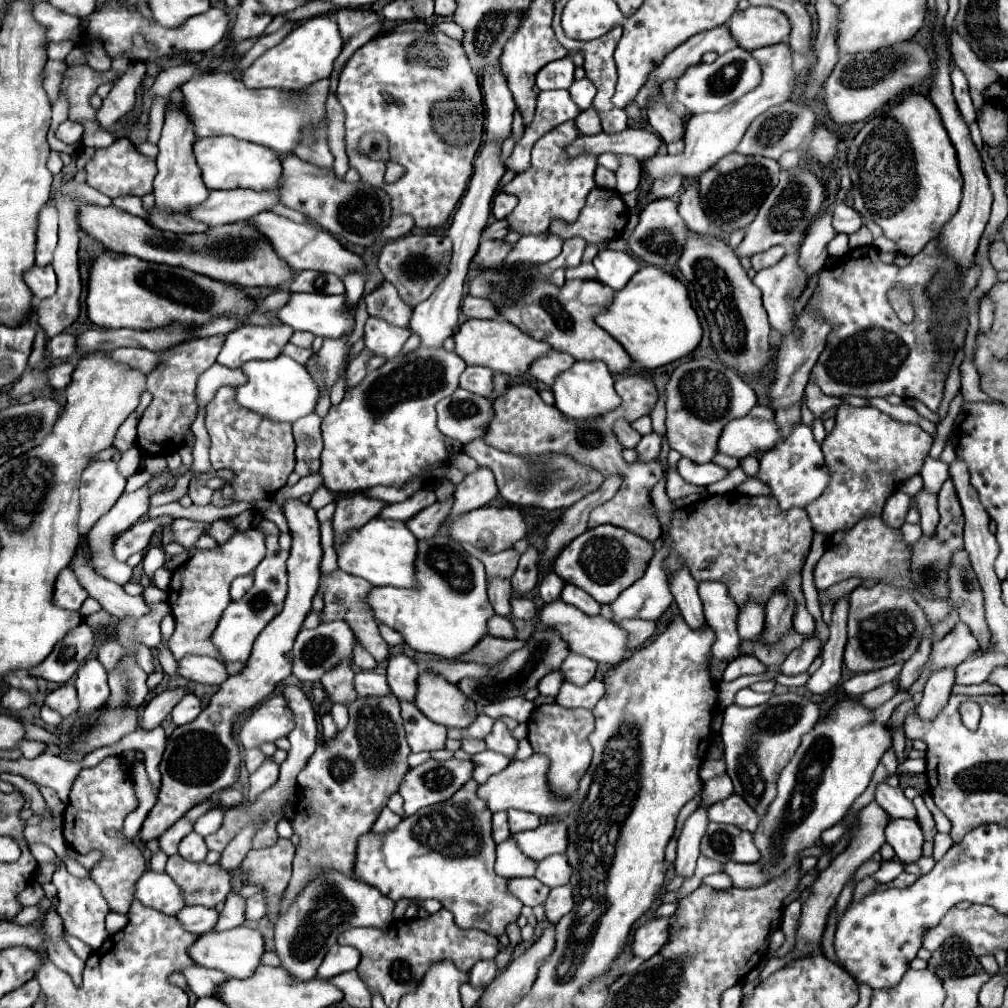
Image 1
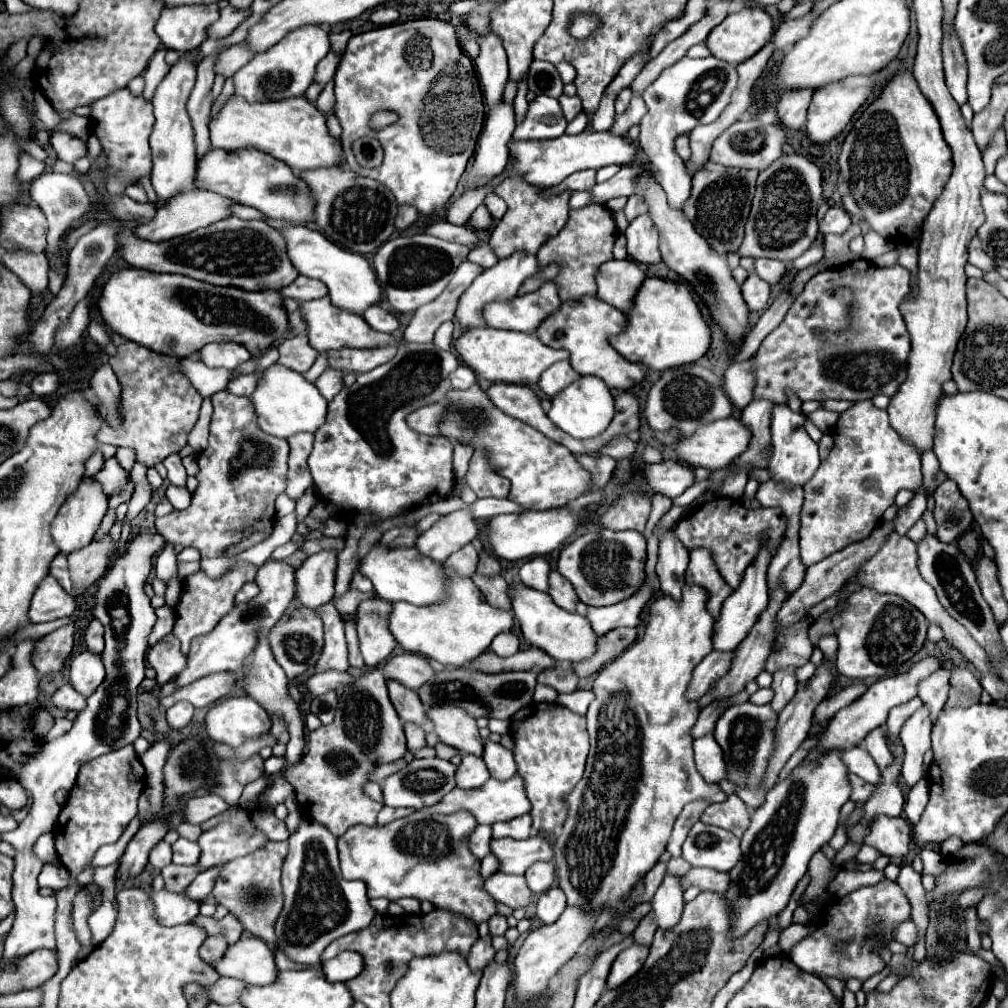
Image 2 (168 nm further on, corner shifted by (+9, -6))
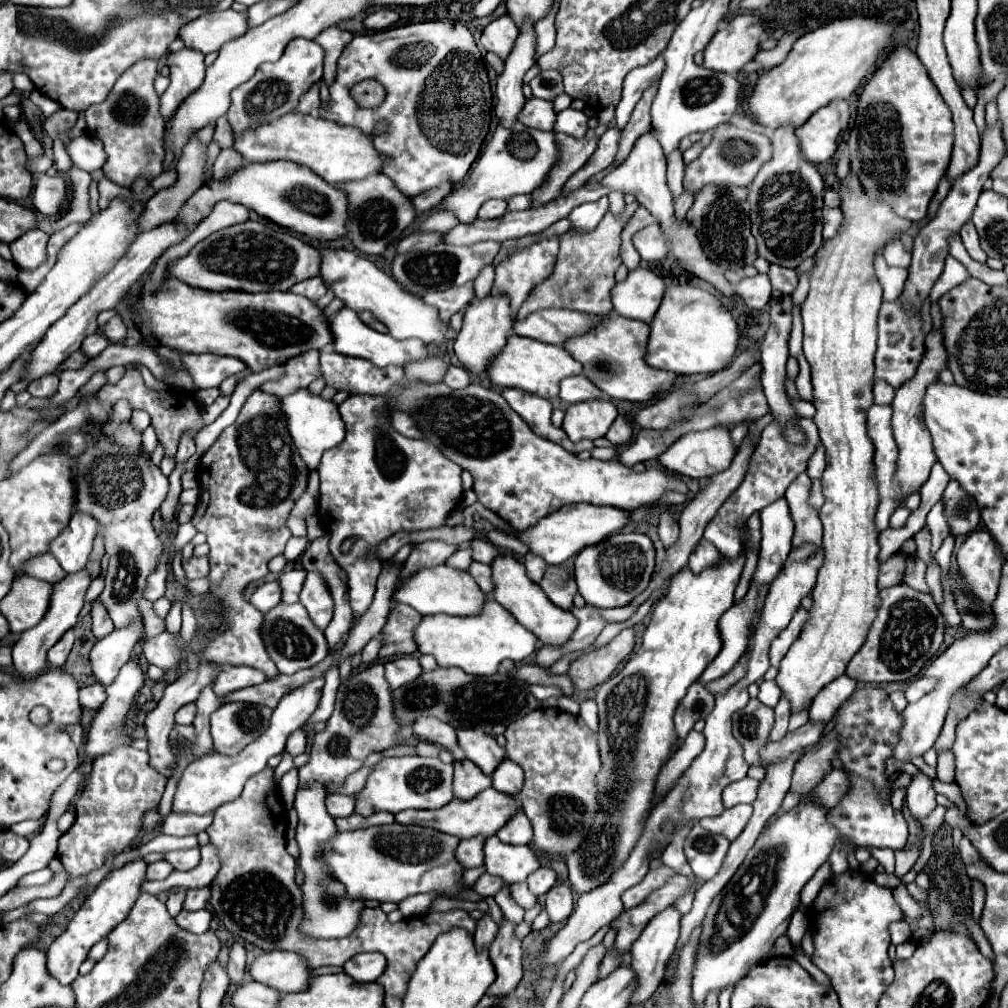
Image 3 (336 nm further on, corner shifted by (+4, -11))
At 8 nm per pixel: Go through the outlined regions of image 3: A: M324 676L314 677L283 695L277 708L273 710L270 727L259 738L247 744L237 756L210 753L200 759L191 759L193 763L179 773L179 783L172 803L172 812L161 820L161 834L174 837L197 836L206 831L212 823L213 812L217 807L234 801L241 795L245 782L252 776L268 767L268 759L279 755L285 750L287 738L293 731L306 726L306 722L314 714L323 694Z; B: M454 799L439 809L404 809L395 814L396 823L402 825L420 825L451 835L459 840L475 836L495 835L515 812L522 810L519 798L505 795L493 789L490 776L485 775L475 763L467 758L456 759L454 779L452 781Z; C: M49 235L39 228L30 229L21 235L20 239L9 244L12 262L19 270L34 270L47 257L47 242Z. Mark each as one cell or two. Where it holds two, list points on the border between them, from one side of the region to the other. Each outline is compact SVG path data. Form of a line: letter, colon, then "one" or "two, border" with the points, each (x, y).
A: two, border (172, 812), (193, 812), (195, 814), (212, 812)
B: two, border (491, 786), (481, 790), (470, 799), (454, 799)
C: one

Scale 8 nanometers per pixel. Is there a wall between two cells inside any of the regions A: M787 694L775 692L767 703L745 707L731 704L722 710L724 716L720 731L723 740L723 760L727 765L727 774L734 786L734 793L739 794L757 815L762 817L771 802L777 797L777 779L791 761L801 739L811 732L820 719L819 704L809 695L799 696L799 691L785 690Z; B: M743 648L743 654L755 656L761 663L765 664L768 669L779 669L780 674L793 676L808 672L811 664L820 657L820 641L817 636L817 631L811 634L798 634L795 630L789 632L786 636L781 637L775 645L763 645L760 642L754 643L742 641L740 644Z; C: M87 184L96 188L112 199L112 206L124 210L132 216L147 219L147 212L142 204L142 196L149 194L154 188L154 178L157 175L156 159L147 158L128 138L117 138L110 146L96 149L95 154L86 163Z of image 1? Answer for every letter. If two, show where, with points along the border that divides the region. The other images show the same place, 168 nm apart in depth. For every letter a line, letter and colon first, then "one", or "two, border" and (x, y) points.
A: one
B: two, border (813, 635), (796, 647), (784, 659), (779, 668)
C: two, border (141, 197), (123, 194), (117, 195), (112, 199)

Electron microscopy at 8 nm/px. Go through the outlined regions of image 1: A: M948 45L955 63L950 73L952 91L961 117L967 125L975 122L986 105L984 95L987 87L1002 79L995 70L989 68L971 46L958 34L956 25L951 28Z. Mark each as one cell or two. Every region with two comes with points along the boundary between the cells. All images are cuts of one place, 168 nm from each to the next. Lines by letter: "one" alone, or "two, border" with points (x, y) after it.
A: two, border (955, 67), (957, 66), (961, 70), (967, 80), (969, 95), (974, 111), (978, 116)

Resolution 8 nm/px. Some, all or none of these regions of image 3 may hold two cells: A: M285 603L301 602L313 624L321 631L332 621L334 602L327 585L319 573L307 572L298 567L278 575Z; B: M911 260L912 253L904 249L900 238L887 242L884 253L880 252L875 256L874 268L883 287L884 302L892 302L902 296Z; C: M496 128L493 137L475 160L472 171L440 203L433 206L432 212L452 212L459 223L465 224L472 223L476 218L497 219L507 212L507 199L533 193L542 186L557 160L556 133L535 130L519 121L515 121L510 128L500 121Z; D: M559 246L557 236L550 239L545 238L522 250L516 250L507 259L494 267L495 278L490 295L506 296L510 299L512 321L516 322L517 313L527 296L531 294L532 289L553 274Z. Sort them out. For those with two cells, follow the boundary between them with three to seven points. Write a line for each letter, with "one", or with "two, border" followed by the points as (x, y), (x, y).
A: two, border (308, 572), (300, 588), (299, 601)
B: two, border (884, 252), (885, 260), (888, 263), (907, 269)
C: two, border (505, 200), (503, 198), (488, 198), (479, 207), (477, 217)
D: one

